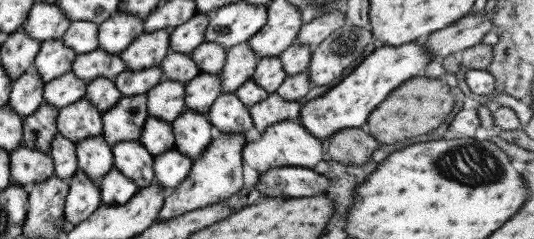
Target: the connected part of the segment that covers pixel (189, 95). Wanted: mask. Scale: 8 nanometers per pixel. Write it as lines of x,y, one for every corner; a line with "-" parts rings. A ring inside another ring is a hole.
199,72
184,84
184,103
190,111
206,114
212,101
221,93
217,74

